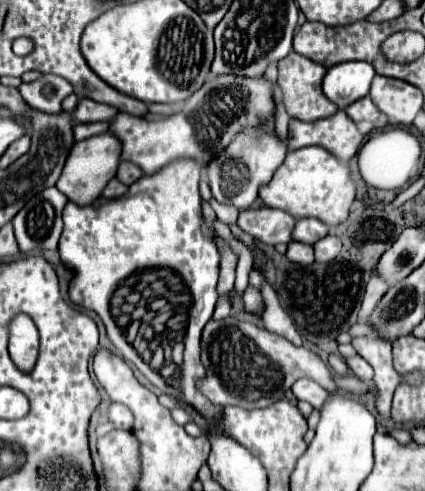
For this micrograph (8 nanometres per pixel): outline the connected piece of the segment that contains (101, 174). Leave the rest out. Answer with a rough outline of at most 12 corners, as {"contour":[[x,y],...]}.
{"contour":[[109,132],[75,142],[59,192],[91,204],[115,176],[121,142]]}

